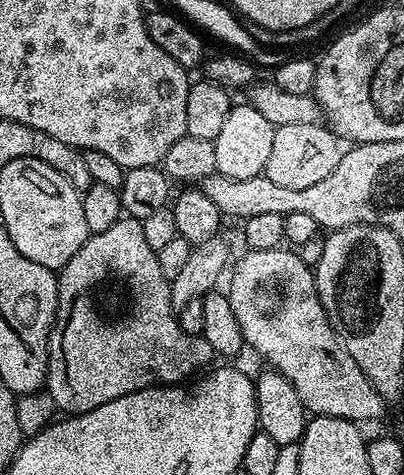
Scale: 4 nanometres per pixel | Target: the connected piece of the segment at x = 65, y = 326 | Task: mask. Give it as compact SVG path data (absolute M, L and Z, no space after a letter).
M121 216L114 227L106 227L106 231L89 235L86 243L78 247L78 255L74 255L74 259L70 259L70 263L59 270L56 286L58 303L56 321L52 325L52 334L48 337L46 392L54 399L61 414L75 415L94 411L94 407L122 399L122 395L153 388L157 384L154 374L136 377L136 372L140 369L140 349L136 344L144 348L146 356L156 357L160 365L176 365L180 361L180 373L188 378L199 374L205 368L203 365L208 360L213 360L210 343L206 343L202 335L191 337L182 331L172 308L170 279L162 275L156 250L150 247L150 243L146 243L146 235L142 235L142 221L137 221L135 217Z

